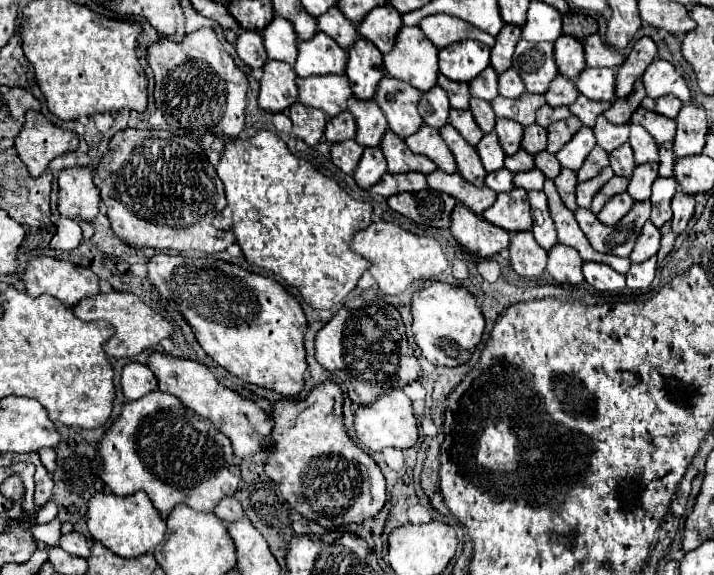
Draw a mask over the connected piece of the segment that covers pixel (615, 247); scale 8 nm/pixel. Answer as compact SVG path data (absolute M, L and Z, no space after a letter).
M638 201L632 211L628 211L624 219L620 219L612 227L600 223L590 209L576 209L574 215L580 229L596 251L628 257L638 239L638 233L650 219L650 201Z

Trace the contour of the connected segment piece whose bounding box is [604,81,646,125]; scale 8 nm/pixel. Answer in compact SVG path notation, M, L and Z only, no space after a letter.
M636 81L636 83L634 83L634 91L632 91L628 97L616 99L616 101L612 103L612 107L610 107L608 111L604 111L604 117L606 117L610 123L626 125L626 123L630 123L632 113L640 107L640 103L642 103L644 97L646 97L644 85L642 85L642 81Z

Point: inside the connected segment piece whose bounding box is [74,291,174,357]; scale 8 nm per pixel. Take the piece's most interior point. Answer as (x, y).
(138, 328)

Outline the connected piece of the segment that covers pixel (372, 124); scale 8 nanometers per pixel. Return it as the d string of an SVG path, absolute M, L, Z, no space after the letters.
M348 99L348 111L356 119L356 141L362 147L378 147L382 141L382 135L388 131L386 117L382 115L382 109L374 99L362 101L362 99Z

